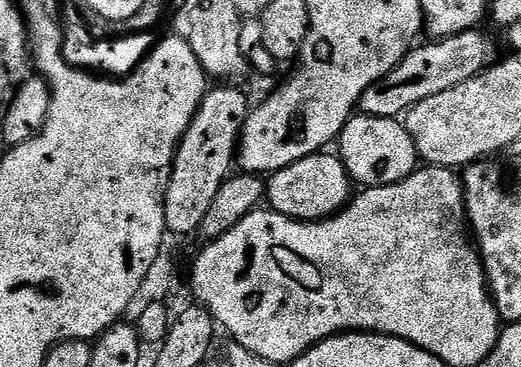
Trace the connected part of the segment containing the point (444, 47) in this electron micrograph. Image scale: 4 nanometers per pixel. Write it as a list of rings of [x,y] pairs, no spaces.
[[[480,28],[468,29],[459,35],[430,40],[430,45],[418,44],[411,48],[389,74],[363,92],[360,112],[366,117],[397,119],[415,107],[415,103],[423,103],[423,99],[431,99],[431,95],[451,91],[451,87],[459,87],[459,83],[467,83],[467,79],[478,77],[499,57],[496,43],[481,32]]]

